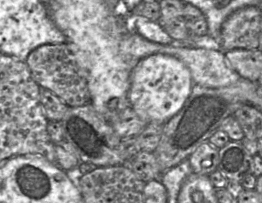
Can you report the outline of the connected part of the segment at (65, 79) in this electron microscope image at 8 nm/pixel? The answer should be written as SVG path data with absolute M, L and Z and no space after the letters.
M71 43L44 44L30 52L25 60L38 85L54 93L68 107L80 107L90 102L86 71L81 70L75 54L76 46Z

